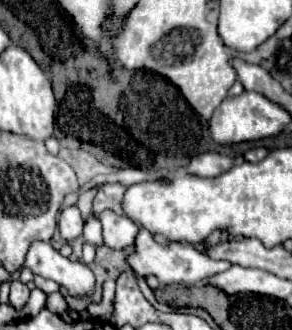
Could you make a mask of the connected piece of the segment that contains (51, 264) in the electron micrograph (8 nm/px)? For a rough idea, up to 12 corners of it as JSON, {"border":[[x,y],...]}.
{"border":[[49,242],[31,244],[25,268],[69,296],[91,298],[95,274]]}

